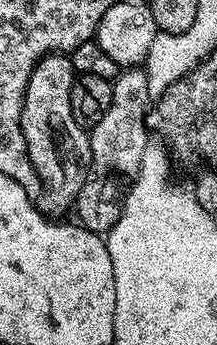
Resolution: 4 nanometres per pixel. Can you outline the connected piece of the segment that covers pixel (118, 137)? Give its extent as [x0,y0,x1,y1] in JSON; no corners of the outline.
[73,67,153,233]

